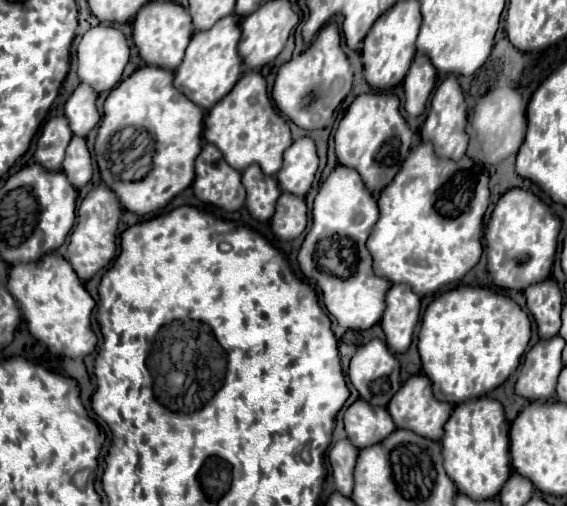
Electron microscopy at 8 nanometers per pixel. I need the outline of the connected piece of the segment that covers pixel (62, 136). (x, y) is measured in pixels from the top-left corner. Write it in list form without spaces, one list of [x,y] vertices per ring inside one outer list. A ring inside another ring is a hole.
[[[64,115],[50,117],[38,135],[34,161],[40,163],[48,171],[60,171],[64,161],[64,149],[72,139],[72,131],[68,127],[68,119]]]

